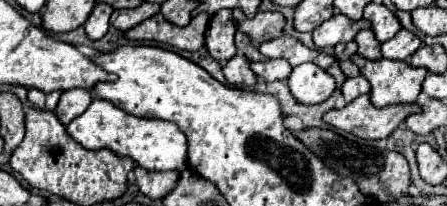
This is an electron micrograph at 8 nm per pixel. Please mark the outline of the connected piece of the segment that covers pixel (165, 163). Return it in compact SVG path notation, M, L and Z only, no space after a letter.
M95 98L91 106L77 116L69 126L67 132L71 138L75 138L83 148L99 150L99 148L111 148L113 152L121 156L133 158L139 166L147 170L183 170L185 152L189 150L187 136L173 124L157 118L139 118L133 114L127 114L125 110L113 106L107 100Z

